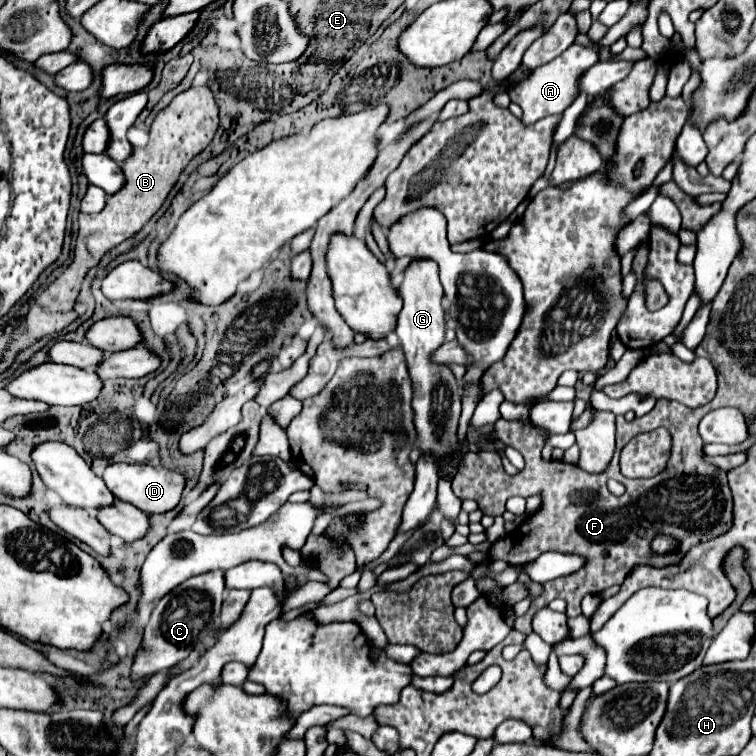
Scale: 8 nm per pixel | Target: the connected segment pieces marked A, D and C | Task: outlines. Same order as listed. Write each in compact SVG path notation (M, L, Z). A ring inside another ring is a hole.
M573 44L561 56L557 56L555 60L535 68L527 80L511 84L509 96L523 110L523 118L521 118L523 126L531 126L537 120L541 120L545 116L551 116L551 114L563 114L563 110L577 98L577 80L579 80L579 76L587 68L591 68L595 62L597 62L597 50Z
M111 462L107 464L107 468L103 470L103 482L107 484L107 488L121 500L127 500L131 504L135 504L139 510L143 510L145 514L153 514L153 512L167 512L171 508L177 506L179 498L181 498L181 490L185 486L185 476L175 472L175 470L167 470L167 468L155 468L151 464L125 464L125 462Z
M211 570L199 576L193 576L165 594L153 608L151 620L145 626L143 642L135 654L131 666L131 680L141 680L159 670L171 668L185 660L213 630L225 598L225 572Z

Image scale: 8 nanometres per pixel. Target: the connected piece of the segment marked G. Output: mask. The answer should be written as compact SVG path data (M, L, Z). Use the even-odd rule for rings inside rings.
M413 258L407 270L403 272L403 282L397 288L403 308L397 314L395 334L401 340L401 348L407 358L409 376L413 380L413 410L415 410L415 428L417 428L417 446L427 452L437 452L439 460L449 452L457 442L457 420L461 414L459 384L453 380L451 372L443 364L433 364L429 356L445 340L445 310L441 306L441 284L437 276L437 264L429 258Z

